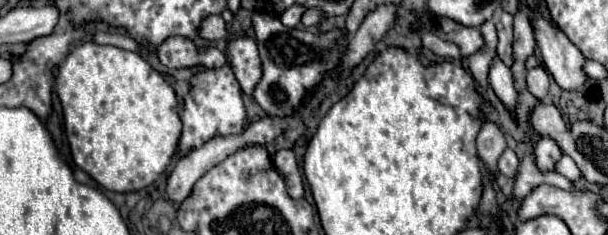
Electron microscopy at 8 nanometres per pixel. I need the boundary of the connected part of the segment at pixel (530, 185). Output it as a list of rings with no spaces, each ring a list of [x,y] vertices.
[[[525,154],[521,158],[521,166],[519,172],[515,176],[515,184],[513,184],[513,198],[515,200],[523,200],[527,194],[533,192],[533,188],[541,186],[541,184],[551,184],[563,190],[571,190],[573,182],[567,180],[565,176],[557,174],[557,172],[543,172],[537,168],[535,164],[535,156],[533,154]]]

